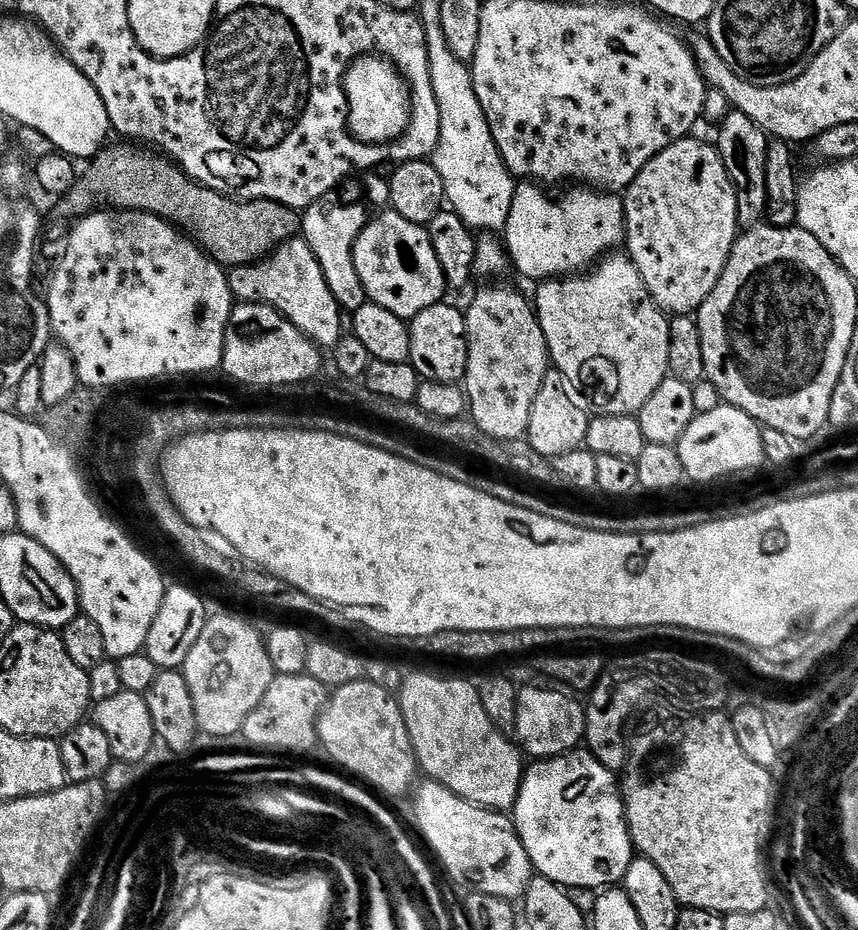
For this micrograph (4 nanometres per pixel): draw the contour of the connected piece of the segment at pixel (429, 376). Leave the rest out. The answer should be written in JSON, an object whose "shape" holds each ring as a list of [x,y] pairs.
{"shape":[[[449,302],[426,306],[408,324],[410,363],[424,380],[460,384],[468,369],[468,318]]]}

